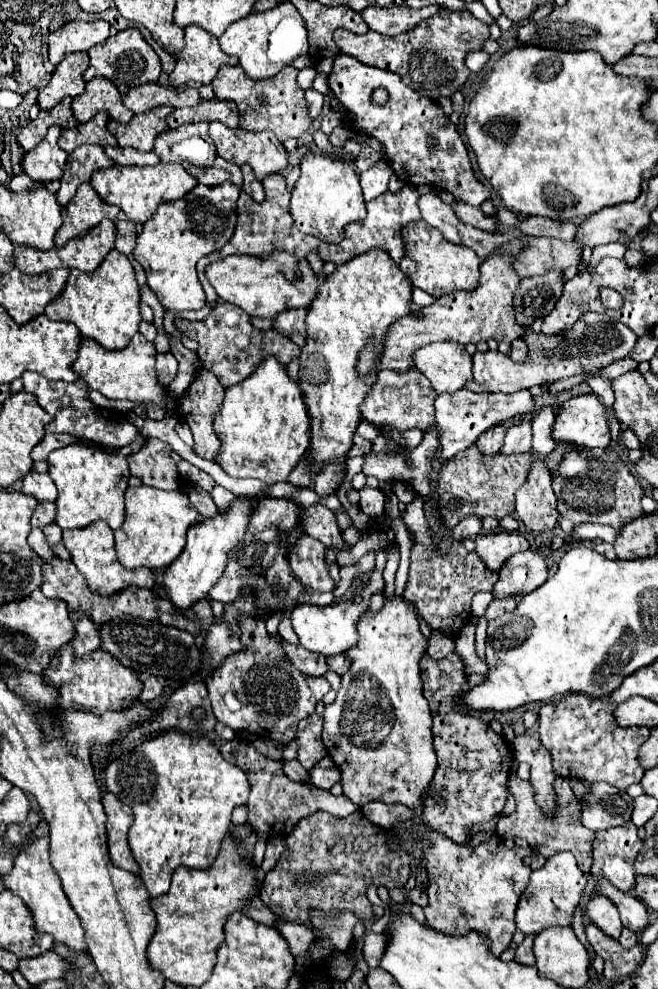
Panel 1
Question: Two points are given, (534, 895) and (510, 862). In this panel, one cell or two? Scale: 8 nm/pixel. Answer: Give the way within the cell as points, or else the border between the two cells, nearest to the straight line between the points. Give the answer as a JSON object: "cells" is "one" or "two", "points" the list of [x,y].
{"cells":"two","points":[[516,929],[516,909],[519,900],[523,895],[523,892],[527,889],[527,886],[529,885],[530,875],[532,872]]}

